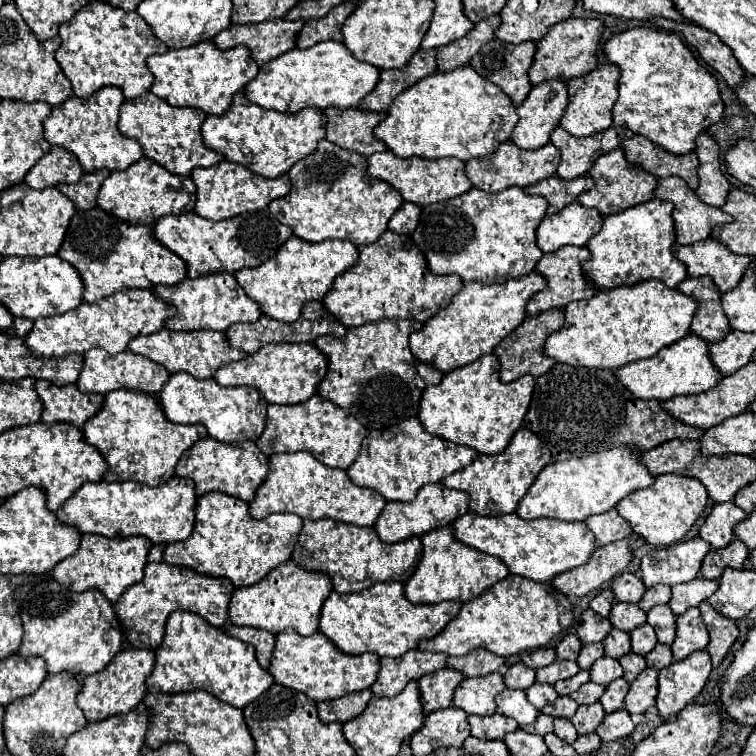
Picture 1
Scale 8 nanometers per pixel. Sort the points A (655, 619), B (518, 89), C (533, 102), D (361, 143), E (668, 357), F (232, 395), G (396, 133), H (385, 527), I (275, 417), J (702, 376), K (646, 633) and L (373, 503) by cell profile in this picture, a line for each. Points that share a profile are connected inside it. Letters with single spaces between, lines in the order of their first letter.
A
B
C
D
E J
F
G
H
I
K
L

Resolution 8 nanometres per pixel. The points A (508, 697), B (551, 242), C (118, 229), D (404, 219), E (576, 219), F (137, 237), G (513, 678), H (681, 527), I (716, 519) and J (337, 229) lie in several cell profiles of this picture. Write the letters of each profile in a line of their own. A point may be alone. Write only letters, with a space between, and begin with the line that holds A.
A
B E
C F
D
G
H
I
J

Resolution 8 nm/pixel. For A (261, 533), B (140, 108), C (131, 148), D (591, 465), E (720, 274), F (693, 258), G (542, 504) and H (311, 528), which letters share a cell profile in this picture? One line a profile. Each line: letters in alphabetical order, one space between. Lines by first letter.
A
B
C
D G
E F
H

